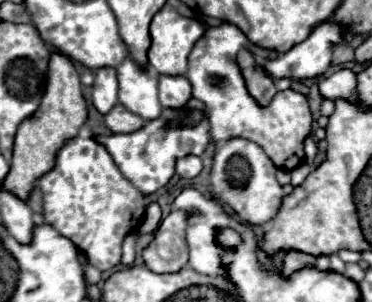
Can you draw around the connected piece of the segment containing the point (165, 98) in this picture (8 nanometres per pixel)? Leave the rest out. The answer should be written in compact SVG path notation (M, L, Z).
M158 75L158 91L160 103L164 107L184 107L186 101L192 97L192 85L182 75Z

